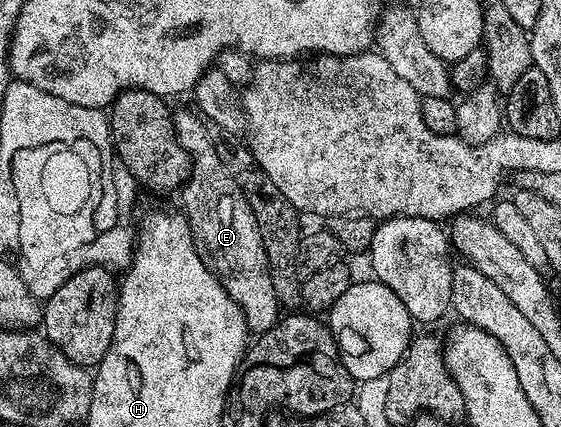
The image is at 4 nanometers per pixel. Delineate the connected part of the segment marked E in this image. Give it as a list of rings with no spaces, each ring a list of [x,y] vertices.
[[[177,109],[173,111],[173,128],[179,145],[189,154],[189,177],[180,188],[179,196],[191,229],[195,253],[199,253],[199,261],[207,265],[239,305],[250,332],[271,329],[282,318],[283,308],[275,293],[263,237],[259,237],[259,221],[255,221],[255,213],[251,213],[243,189],[235,185],[235,177],[223,169],[223,161],[219,161],[222,148],[213,140],[210,124],[196,110]]]

